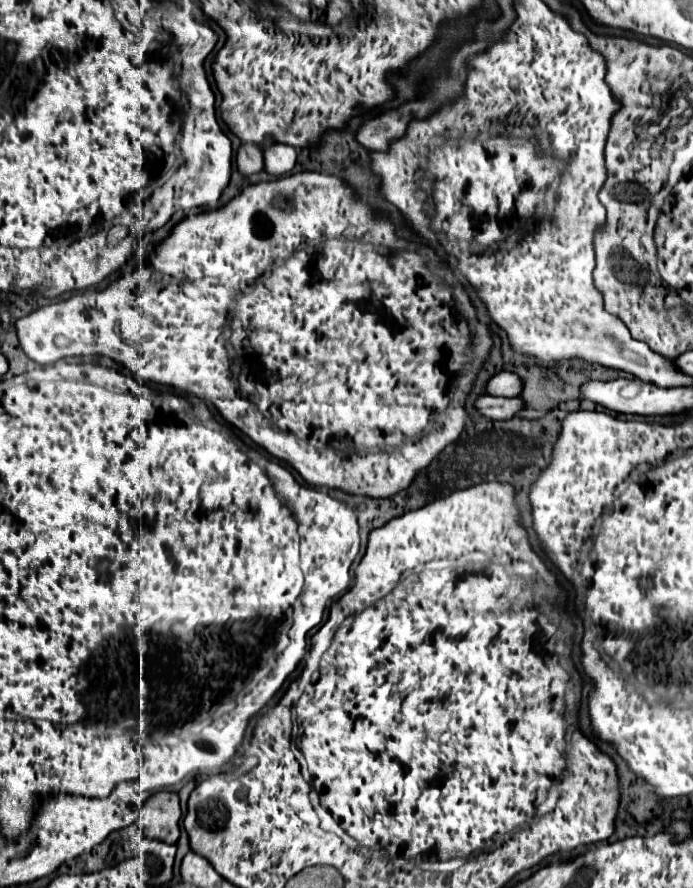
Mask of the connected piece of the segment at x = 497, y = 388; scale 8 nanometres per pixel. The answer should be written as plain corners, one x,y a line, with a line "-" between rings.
513,372
493,374
485,382
485,392
491,394
491,396
507,396
507,398
513,398
513,396
519,396
519,388
521,388
521,380

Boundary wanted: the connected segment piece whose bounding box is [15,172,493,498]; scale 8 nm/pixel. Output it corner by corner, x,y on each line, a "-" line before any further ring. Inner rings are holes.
299,172
299,174
293,174
293,176
287,176
287,178
281,178
281,180
273,180
273,182
259,182
259,184
253,184
253,186
247,186
247,188
245,188
245,190
243,190
243,192
241,192
241,194
239,194
239,196
235,196
235,198
233,198
233,200
229,200
229,202
227,202
227,204
225,204
225,206
223,206
223,208
219,208
219,210
211,210
211,212
205,212
205,214
197,214
197,216
189,216
189,218
183,218
183,220
181,220
181,222
179,222
179,224
177,224
177,226
175,226
175,228
173,228
173,232
171,232
171,234
169,234
169,238
165,238
165,240
163,240
163,244
161,244
161,246
159,246
159,248
157,248
157,252
155,252
155,256
153,256
153,258
151,258
151,262
149,262
149,264
143,264
143,256
139,256
139,266
137,266
137,268
135,268
135,270
133,270
133,272
131,272
131,274
129,274
129,276
125,276
125,278
119,278
119,280
117,280
117,282
113,282
113,284
111,284
111,286
107,286
107,288
105,288
105,290
101,290
101,292
95,292
95,290
93,290
93,292
81,292
81,294
75,294
75,296
71,296
71,298
69,298
69,300
63,300
63,302
57,302
57,304
49,304
49,306
43,306
43,308
37,308
37,310
35,310
35,312
31,312
31,314
27,314
27,316
23,316
23,318
19,318
19,320
17,320
17,322
15,322
15,328
17,328
17,336
19,336
19,346
21,346
21,348
23,348
23,352
25,352
25,354
27,354
27,356
29,356
29,358
31,358
31,360
35,360
35,362
39,362
39,364
51,364
51,362
55,362
55,360
59,360
59,358
67,358
67,356
89,356
89,354
103,354
103,356
111,356
111,359
113,359
113,360
114,360
114,361
116,361
116,362
121,362
121,364
123,364
123,366
125,366
125,368
129,368
129,370
131,370
131,374
132,374
132,375
133,375
133,376
137,376
137,378
141,378
141,380
147,380
147,382
159,382
159,384
167,384
167,386
175,386
175,388
179,388
179,390
185,390
185,392
189,392
189,394
195,394
195,396
197,396
197,398
201,398
201,400
207,400
207,402
211,402
211,404
213,404
213,406
215,406
215,408
217,408
217,410
219,410
219,412
221,412
221,416
223,416
223,418
225,418
225,420
227,420
227,422
231,422
231,424
233,424
233,426
239,426
239,428
241,428
241,430
243,430
243,432
245,432
245,434
247,434
247,436
249,436
249,438
251,438
251,440
253,440
253,442
257,442
257,444
259,444
259,446
263,446
263,448
265,448
265,450
267,450
267,452
269,452
269,454
273,454
273,456
275,456
275,458
279,458
279,460
285,460
285,462
287,462
287,464
291,464
291,466
293,466
293,468
295,468
295,470
297,470
297,472
299,472
299,474
301,474
301,476
303,476
303,480
305,480
305,482
307,482
307,484
311,484
311,486
327,486
327,488
341,488
341,490
345,490
345,492
349,492
349,494
363,494
363,496
371,496
371,498
389,498
389,496
393,496
393,494
395,494
395,492
399,492
399,490
403,490
403,488
407,488
407,486
409,486
409,484
411,484
411,480
413,480
413,478
415,478
415,474
417,474
417,472
419,472
419,470
421,470
421,468
425,468
425,466
427,466
427,464
429,464
429,462
431,462
431,460
433,460
433,458
435,458
435,456
437,456
437,454
439,454
439,452
441,452
441,450
443,450
443,448
445,448
445,446
447,446
447,444
449,444
449,442
453,442
453,440
455,440
455,438
457,438
457,436
459,436
459,432
461,432
461,430
463,430
463,426
465,426
465,402
466,402
466,398
467,398
467,395
468,395
468,394
469,394
469,393
470,393
470,392
471,392
471,390
472,390
472,382
473,382
473,380
474,380
474,378
475,378
475,377
476,377
476,375
477,375
477,373
478,373
478,372
479,372
479,371
480,371
480,370
481,370
481,368
482,368
482,366
483,366
483,365
484,365
484,363
485,363
485,362
486,362
486,360
487,360
487,358
488,358
488,356
489,356
489,353
490,353
490,351
491,351
491,348
492,348
492,346
493,346
493,342
492,342
492,339
491,339
491,337
490,337
490,333
489,333
489,330
488,330
488,327
487,327
487,326
486,326
486,325
484,325
484,324
478,324
478,325
477,325
477,329
476,329
476,331
475,331
475,332
474,332
474,333
473,333
473,336
471,336
471,330
469,330
469,326
467,326
467,322
465,322
465,320
463,320
463,318
457,318
457,314
455,314
455,310
453,310
453,306
451,306
451,304
453,304
453,296
451,296
451,292
449,292
449,290
447,290
447,288
445,288
445,286
443,286
443,284
441,284
441,282
439,282
439,278
435,278
435,276
433,276
433,274
431,274
431,272
429,272
429,270
427,270
427,268
425,268
425,266
423,266
423,260
421,260
421,256
419,256
419,254
417,254
417,252
411,252
411,250
399,250
399,248
395,248
395,246
391,246
391,244
389,244
389,246
387,246
387,244
385,244
385,240
391,240
391,244
397,244
397,246
399,246
399,240
395,240
395,236
393,236
393,226
391,226
391,224
389,224
389,222
387,222
387,220
385,220
385,218
381,218
381,220
377,220
377,218
373,218
373,214
371,214
371,212
369,212
369,208
367,208
367,206
365,206
365,204
363,204
363,202
359,202
359,200
357,200
357,198
355,198
355,194
353,194
353,190
351,190
351,188
349,188
349,186
347,186
347,184
345,184
345,182
343,182
343,180
339,180
339,178
335,178
335,176
329,176
329,174
319,174
319,172
-
317,238
349,238
349,240
317,240
-
279,258
287,258
287,260
283,260
283,264
279,264
279,266
277,266
277,264
275,264
275,260
279,260
-
233,302
235,302
235,318
233,318
233,322
231,322
231,330
233,330
233,334
231,334
231,342
233,342
233,344
235,344
235,346
237,346
237,348
239,348
239,350
241,350
241,352
239,352
239,354
237,354
237,356
239,356
239,358
241,358
241,362
243,362
243,364
241,364
241,372
239,372
239,376
237,376
237,378
233,378
233,376
231,376
231,360
229,360
229,356
227,356
227,346
225,346
225,344
227,344
227,340
225,340
225,322
227,322
227,314
229,314
229,310
231,310
231,308
229,308
229,306
231,306
231,304
233,304
-
435,414
441,414
441,416
443,416
443,422
441,422
441,424
439,424
439,422
435,422
435,418
433,418
433,416
435,416

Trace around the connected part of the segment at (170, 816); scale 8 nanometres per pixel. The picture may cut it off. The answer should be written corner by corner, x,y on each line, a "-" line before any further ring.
157,792
141,808
137,826
147,838
161,840
165,844
175,844
179,840
179,796
175,792

